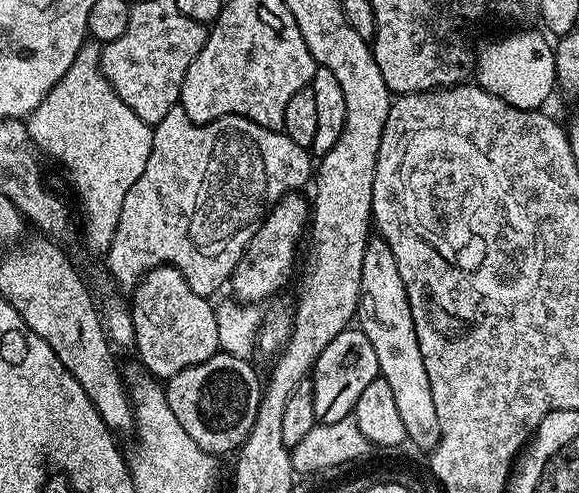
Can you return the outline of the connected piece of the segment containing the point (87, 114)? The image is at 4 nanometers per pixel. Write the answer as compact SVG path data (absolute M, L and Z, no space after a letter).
M87 42L82 45L68 74L60 82L56 82L44 102L40 102L40 106L36 106L34 113L29 116L28 127L39 153L46 155L47 152L48 155L55 156L70 171L70 180L86 211L87 242L99 250L109 248L120 222L120 212L124 210L124 198L128 198L128 192L132 190L132 186L136 186L136 180L148 166L154 130L118 97L116 90L102 73L102 54L97 43Z

